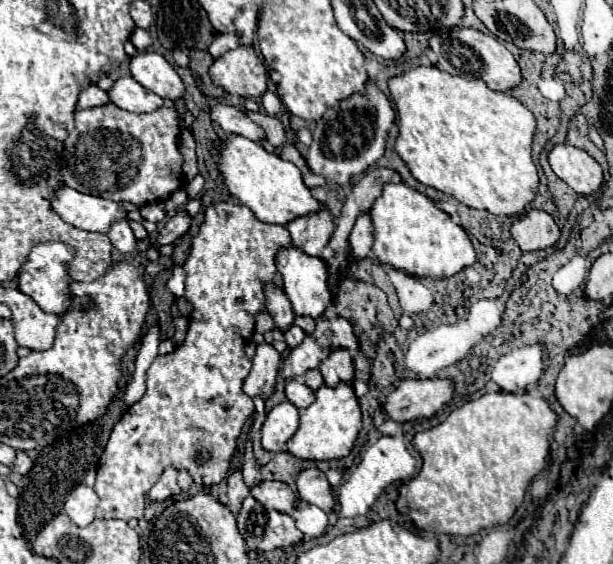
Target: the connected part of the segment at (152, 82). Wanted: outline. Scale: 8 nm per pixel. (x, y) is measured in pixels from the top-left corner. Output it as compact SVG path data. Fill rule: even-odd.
M142 52L132 56L130 72L144 88L156 92L162 98L178 100L186 92L186 86L178 76L176 68L170 66L162 54Z

